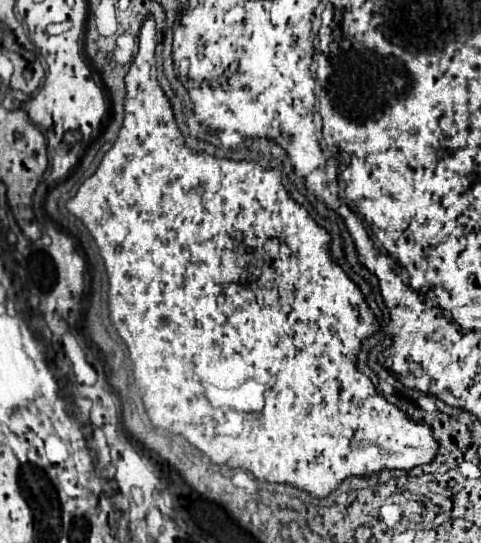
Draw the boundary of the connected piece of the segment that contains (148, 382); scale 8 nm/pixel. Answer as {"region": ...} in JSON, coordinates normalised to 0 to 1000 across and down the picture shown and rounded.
{"region":[[[308,29],[291,55],[291,92],[270,122],[270,133],[262,136],[258,232],[245,247],[245,258],[216,284],[204,313],[170,335],[158,361],[146,365],[137,376],[141,387],[175,409],[175,416],[187,424],[208,457],[229,516],[229,593],[270,645],[270,659],[279,670],[279,700],[316,781],[383,803],[395,818],[420,829],[445,855],[507,862],[520,866],[536,884],[607,891],[624,902],[644,906],[657,917],[682,913],[723,877],[765,877],[794,862],[852,866],[869,855],[890,855],[894,847],[902,847],[911,818],[898,803],[894,785],[865,781],[861,773],[852,773],[836,755],[815,748],[782,722],[769,696],[740,681],[740,652],[748,645],[748,630],[773,619],[790,600],[778,578],[769,575],[765,560],[757,556],[753,538],[690,483],[682,468],[686,435],[640,398],[640,390],[628,379],[620,379],[599,361],[595,346],[582,335],[578,313],[549,313],[528,298],[486,298],[441,291],[432,284],[407,284],[403,276],[391,276],[383,269],[383,254],[362,225],[358,195],[324,147],[320,88],[320,33]]]}

